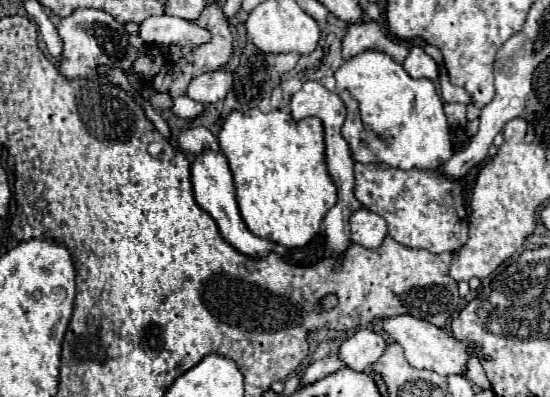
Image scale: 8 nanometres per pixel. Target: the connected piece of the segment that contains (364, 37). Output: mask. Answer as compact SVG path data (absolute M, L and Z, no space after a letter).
M364 21L348 27L348 33L342 39L342 57L350 59L366 49L382 51L390 55L396 63L404 63L408 55L408 47L402 43L394 43L390 37L384 35L384 31L374 21Z

